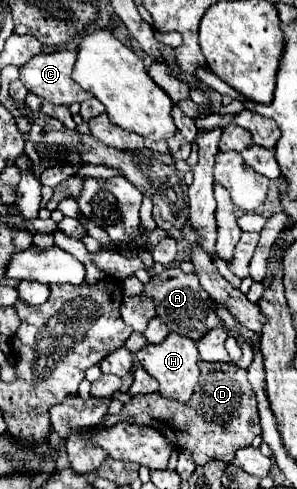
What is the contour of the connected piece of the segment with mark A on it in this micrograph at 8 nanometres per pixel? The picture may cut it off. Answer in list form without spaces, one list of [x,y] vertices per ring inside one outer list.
[[[167,268],[161,274],[155,274],[149,284],[145,284],[141,296],[147,296],[155,302],[155,312],[165,320],[171,332],[187,336],[191,340],[203,338],[211,328],[223,328],[223,322],[215,314],[215,302],[201,288],[199,278],[195,274],[183,274],[181,268]]]

